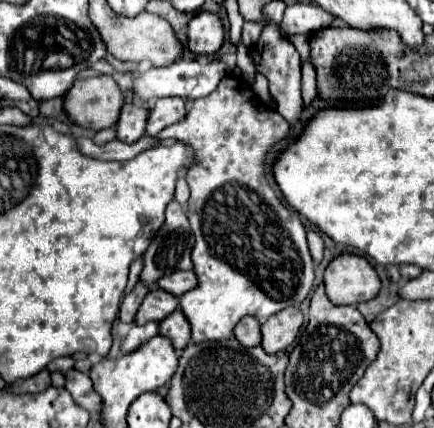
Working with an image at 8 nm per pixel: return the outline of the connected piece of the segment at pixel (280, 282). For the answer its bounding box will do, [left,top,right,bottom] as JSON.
[158,75,316,343]

